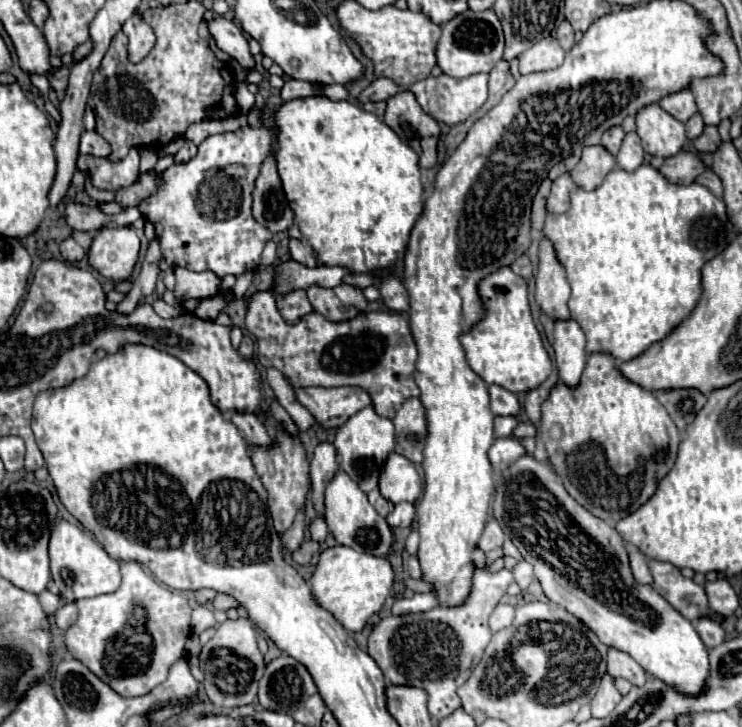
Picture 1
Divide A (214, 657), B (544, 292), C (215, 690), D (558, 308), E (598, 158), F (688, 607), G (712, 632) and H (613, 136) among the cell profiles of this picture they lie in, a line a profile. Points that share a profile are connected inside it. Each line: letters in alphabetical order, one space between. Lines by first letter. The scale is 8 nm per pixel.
A C
B D
E
F
G
H

